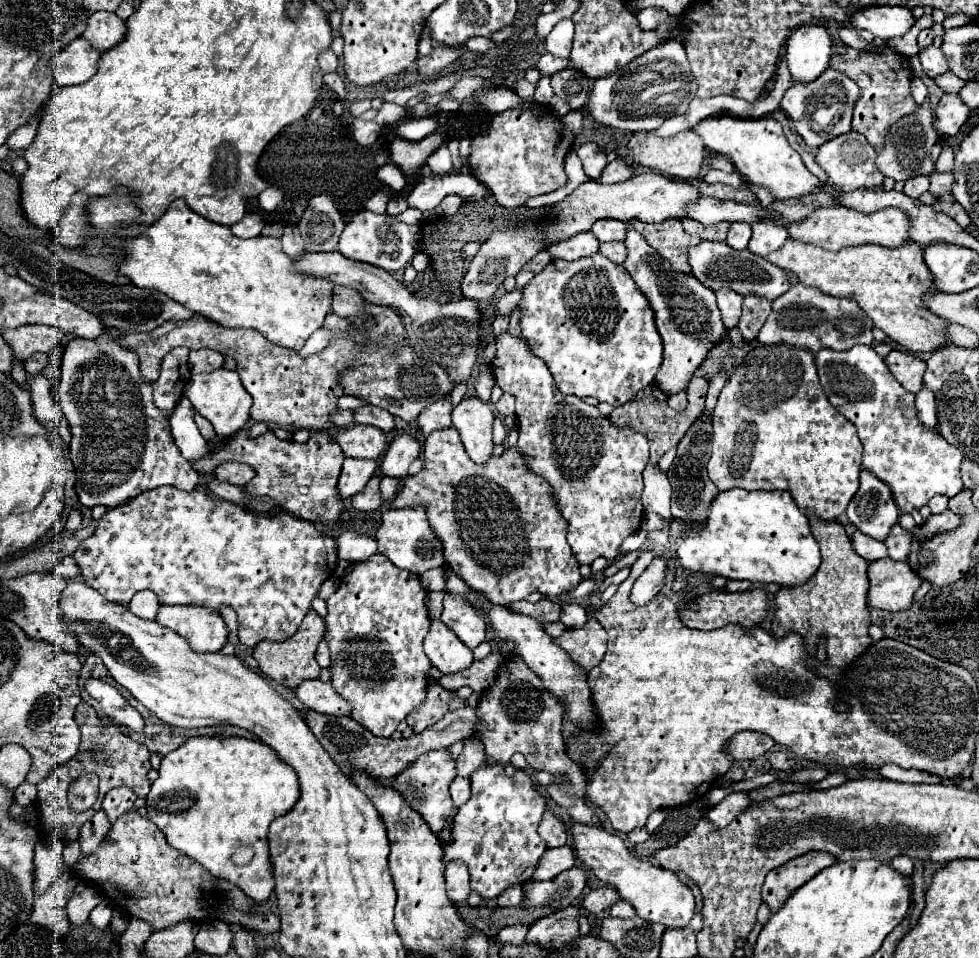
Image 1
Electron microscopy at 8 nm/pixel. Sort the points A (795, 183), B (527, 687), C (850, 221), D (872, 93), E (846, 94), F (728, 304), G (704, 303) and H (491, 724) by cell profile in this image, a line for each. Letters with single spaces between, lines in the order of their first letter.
A
B H
C
D
E
F
G

